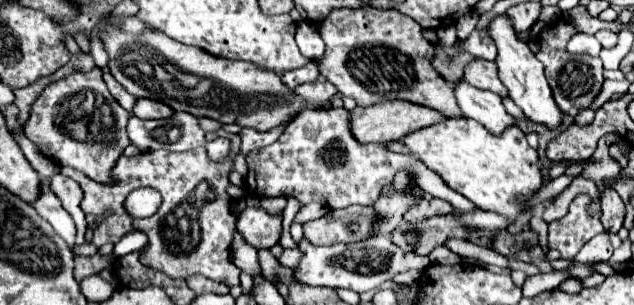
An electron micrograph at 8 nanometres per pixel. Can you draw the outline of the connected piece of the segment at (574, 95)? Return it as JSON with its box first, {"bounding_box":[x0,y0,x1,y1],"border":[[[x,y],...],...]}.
{"bounding_box":[536,20,602,116],"border":[[[556,20],[554,24],[550,24],[542,34],[540,34],[540,42],[542,48],[536,54],[536,58],[544,64],[544,72],[546,72],[546,80],[552,88],[552,94],[556,98],[558,108],[564,114],[576,116],[578,110],[584,110],[590,106],[590,102],[594,100],[594,96],[600,92],[602,88],[602,60],[600,58],[592,58],[592,56],[566,56],[566,44],[568,40],[576,34],[576,30],[566,22],[566,20]]]}

